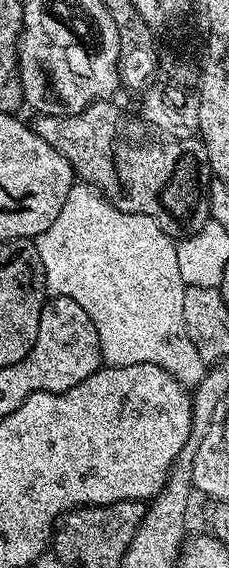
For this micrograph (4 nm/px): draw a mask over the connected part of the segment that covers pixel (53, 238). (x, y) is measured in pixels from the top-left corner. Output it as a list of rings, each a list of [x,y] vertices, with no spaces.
[[[76,184],[68,192],[68,200],[64,200],[64,208],[60,210],[60,216],[52,222],[52,228],[48,228],[44,233],[38,235],[36,239],[38,255],[42,261],[42,273],[46,280],[46,289],[51,295],[68,300],[76,300],[88,316],[92,316],[92,324],[96,324],[96,332],[100,336],[100,348],[102,349],[102,360],[107,366],[131,366],[132,364],[156,364],[160,368],[167,370],[176,380],[180,380],[183,386],[193,388],[198,385],[199,380],[207,372],[208,364],[196,352],[196,344],[192,344],[192,336],[188,336],[188,328],[184,324],[184,296],[186,295],[186,281],[180,276],[180,264],[176,261],[178,247],[175,239],[169,238],[148,216],[139,214],[125,214],[120,208],[116,208],[107,198],[102,197],[99,191],[92,186]]]

